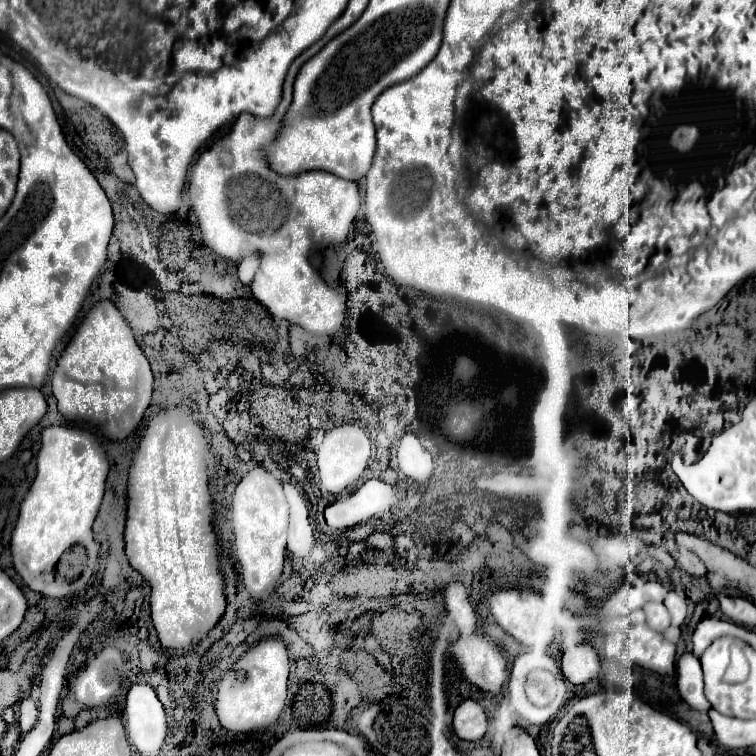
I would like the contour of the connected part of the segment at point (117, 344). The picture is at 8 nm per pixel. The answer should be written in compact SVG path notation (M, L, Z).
M100 300L76 328L52 374L52 394L66 420L92 422L110 440L122 440L138 428L152 398L152 370L132 328L114 302Z

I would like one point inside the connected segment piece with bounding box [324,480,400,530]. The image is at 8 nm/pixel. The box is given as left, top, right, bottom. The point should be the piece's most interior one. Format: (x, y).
(374, 498)

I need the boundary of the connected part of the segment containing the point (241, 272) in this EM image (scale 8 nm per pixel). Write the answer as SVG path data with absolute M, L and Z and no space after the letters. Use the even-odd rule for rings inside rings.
M252 254L250 258L242 260L238 264L238 276L240 276L240 282L242 284L250 284L252 278L254 278L254 272L256 272L256 266L258 266L258 254Z

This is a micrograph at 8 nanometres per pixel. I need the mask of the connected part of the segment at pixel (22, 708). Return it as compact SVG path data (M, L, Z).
M24 698L18 704L18 726L20 726L22 734L28 734L36 722L38 722L38 708L32 698Z

